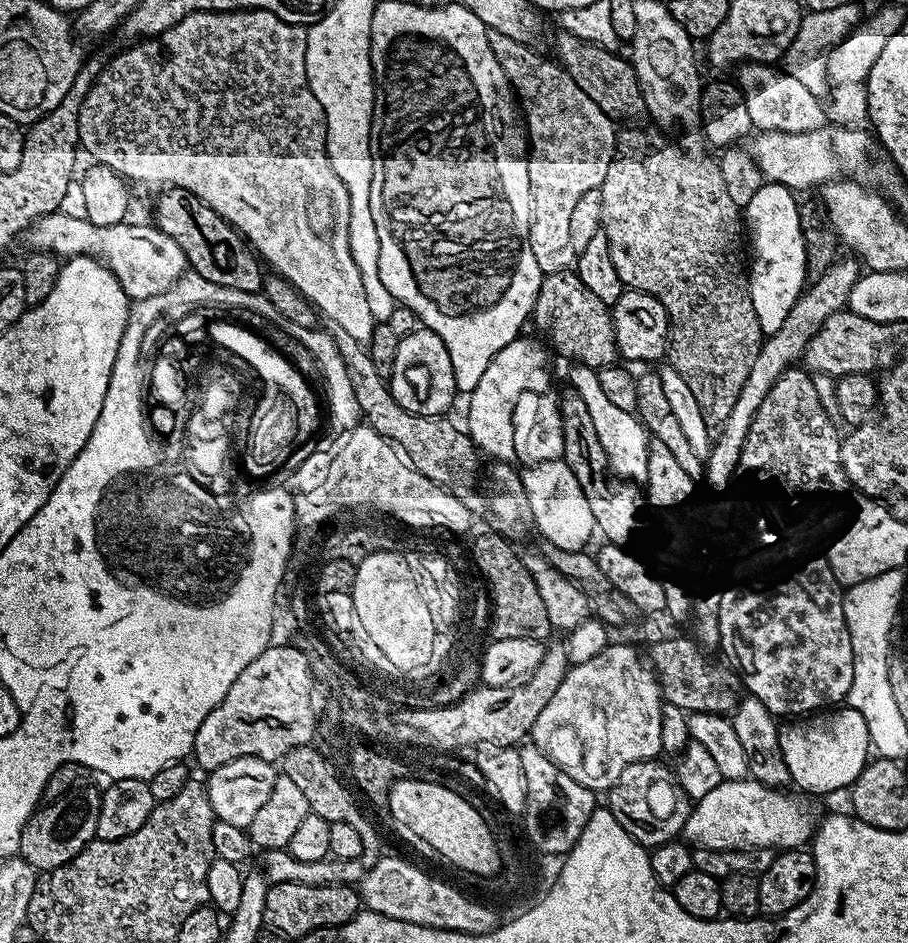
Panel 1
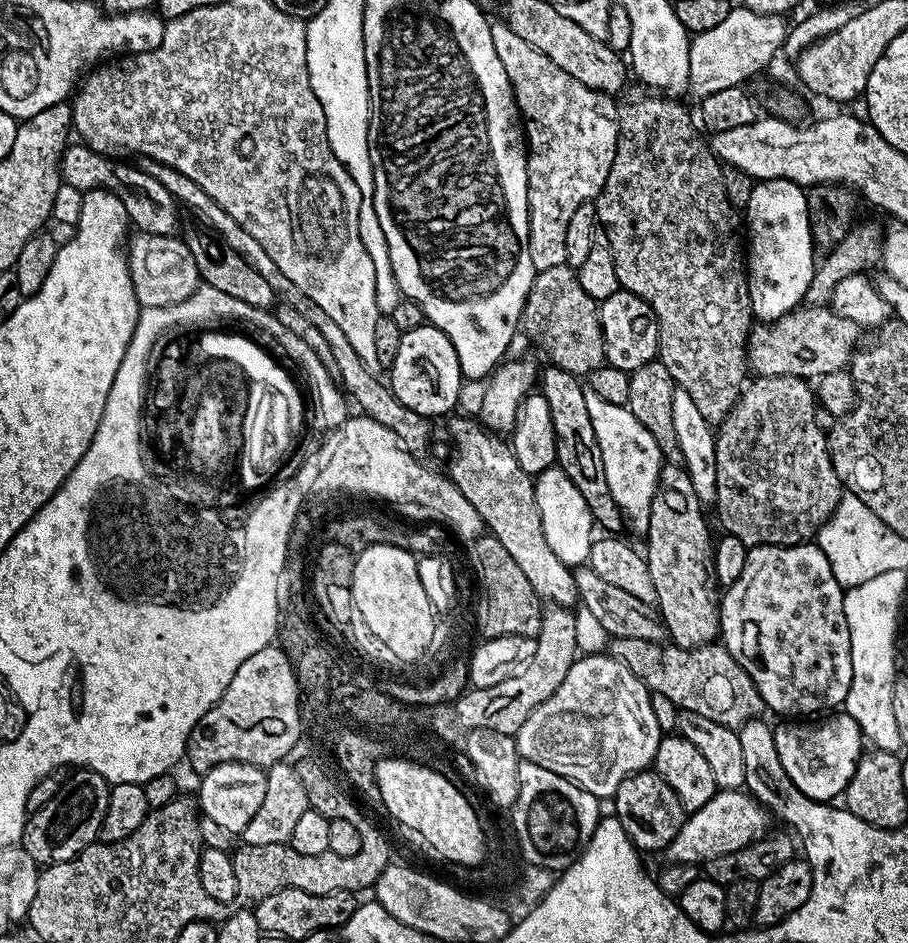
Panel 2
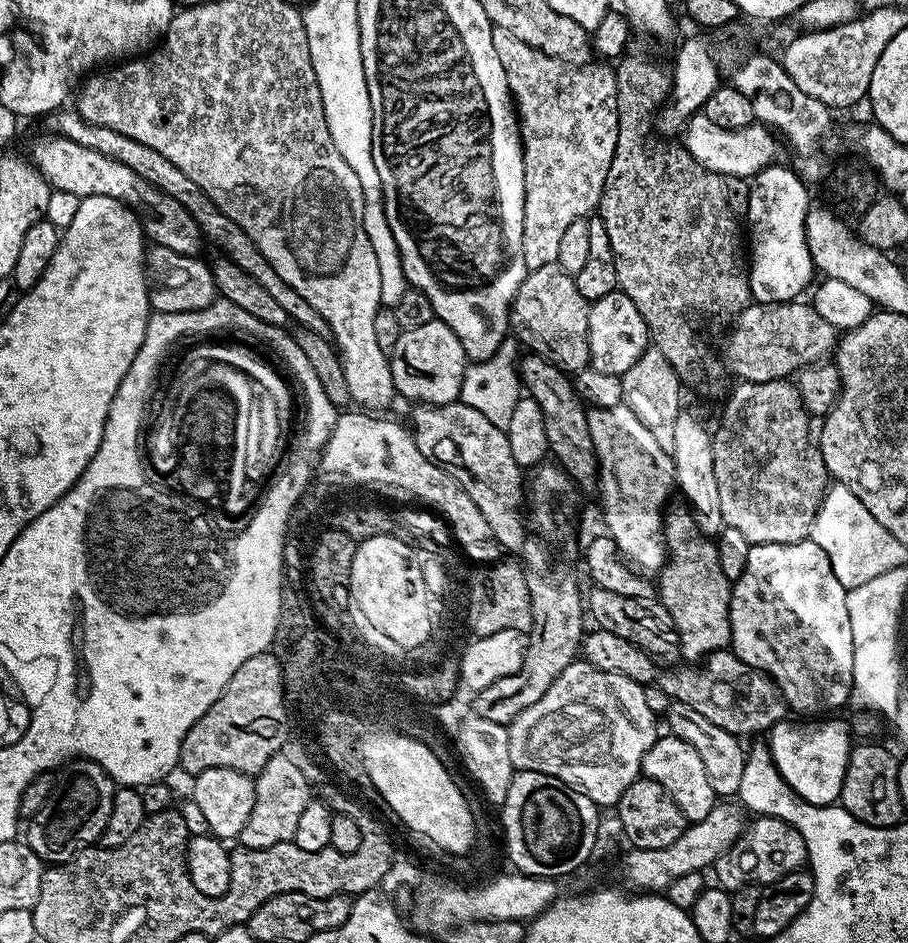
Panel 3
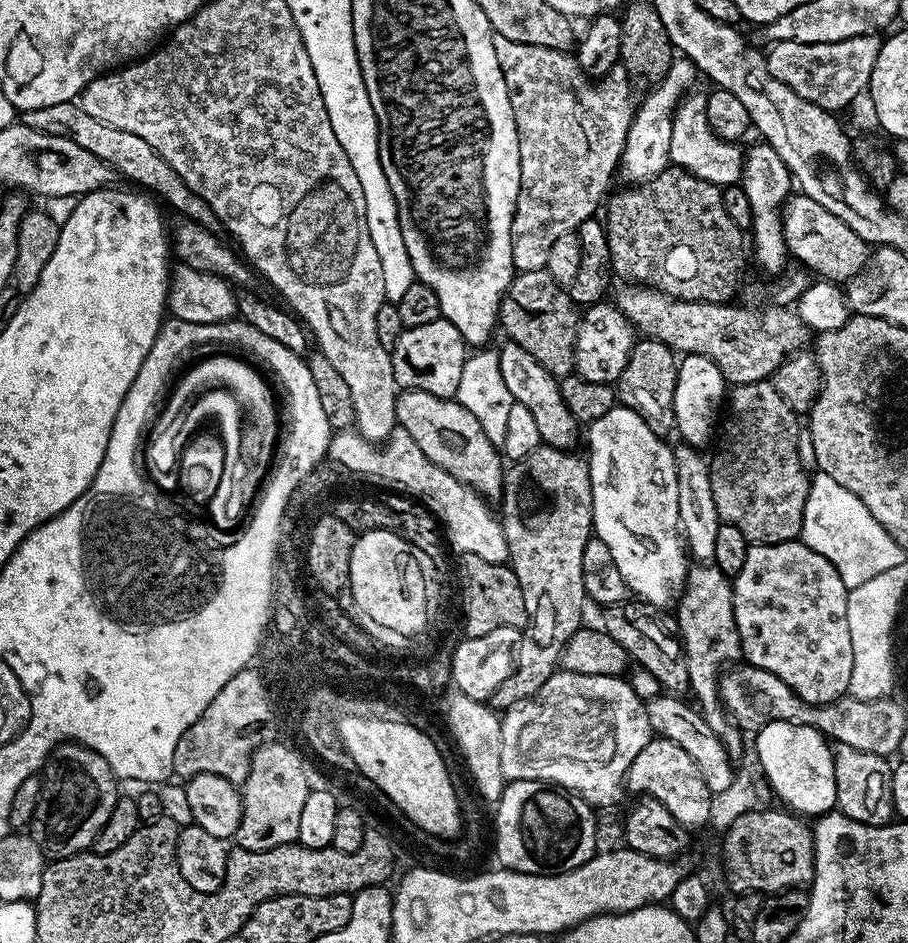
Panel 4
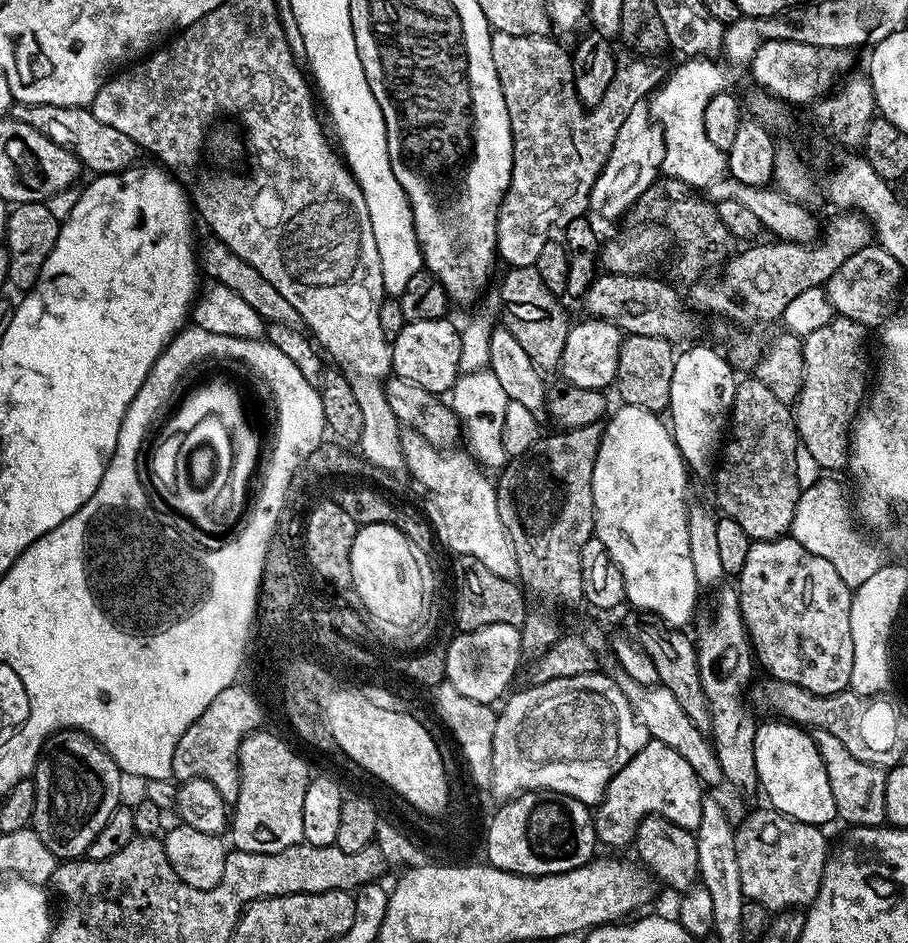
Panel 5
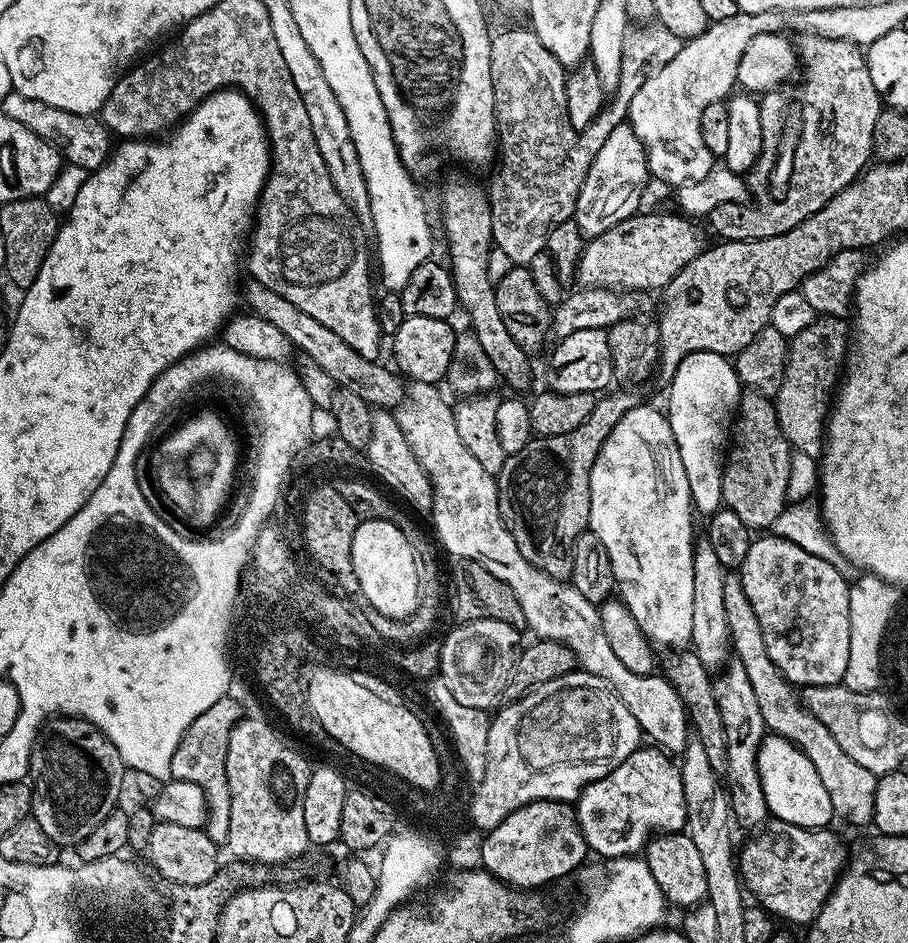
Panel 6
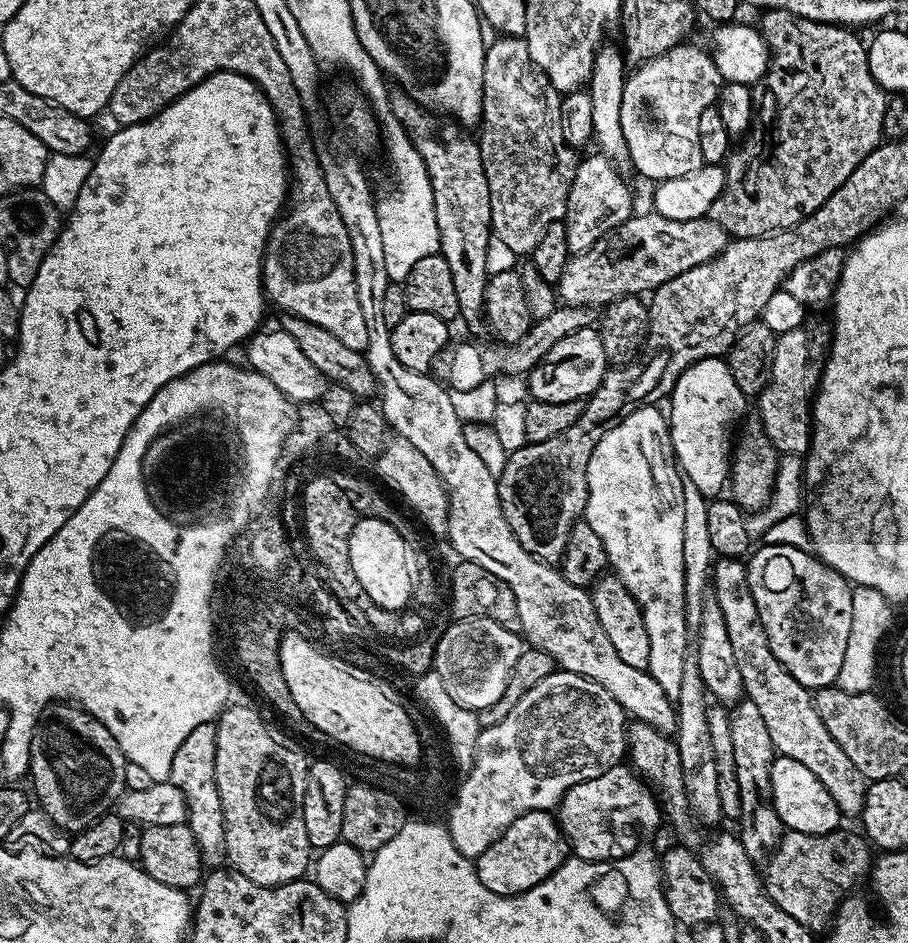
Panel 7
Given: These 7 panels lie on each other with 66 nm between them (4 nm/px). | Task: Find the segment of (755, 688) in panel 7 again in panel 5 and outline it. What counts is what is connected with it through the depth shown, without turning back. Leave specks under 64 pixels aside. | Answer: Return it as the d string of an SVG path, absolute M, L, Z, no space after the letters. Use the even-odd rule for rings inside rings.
M815 730L814 739L822 754L822 762L826 766L826 778L830 778L830 794L834 794L837 817L841 821L844 819L845 825L857 828L874 828L883 825L886 814L885 769L870 762L862 762L862 758L854 758L854 754L850 754L850 750L846 750L846 746L842 746L842 742L838 742L838 738L834 738L834 734L826 734L826 730Z

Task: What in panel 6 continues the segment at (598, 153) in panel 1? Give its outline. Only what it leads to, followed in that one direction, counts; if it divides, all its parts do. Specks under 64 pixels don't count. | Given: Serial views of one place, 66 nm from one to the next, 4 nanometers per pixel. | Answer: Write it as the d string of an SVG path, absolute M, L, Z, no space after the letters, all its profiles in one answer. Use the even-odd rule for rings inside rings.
M659 22L649 23L647 26L629 27L628 33L622 38L622 74L618 74L618 86L615 92L611 93L610 99L600 109L596 120L590 126L577 129L568 125L568 115L566 114L566 79L565 65L558 62L558 58L554 58L554 54L550 54L550 50L546 50L546 46L542 46L542 42L538 42L538 38L532 32L531 27L524 28L508 28L505 32L495 33L490 42L490 78L494 88L494 106L496 107L496 130L498 133L498 163L495 165L496 173L492 176L492 185L487 185L486 191L488 201L490 202L490 210L492 211L492 242L495 247L502 250L502 254L506 254L506 258L510 258L513 265L528 266L531 265L532 259L545 251L548 243L548 231L555 224L561 224L563 220L573 219L576 210L576 195L580 192L582 182L586 178L586 174L590 170L590 162L594 162L594 158L598 154L598 150L602 150L602 142L606 142L606 138L610 138L610 130L614 130L619 124L625 123L628 119L628 107L630 102L634 102L634 94L638 94L638 90L642 88L642 82L646 82L646 78L650 74L650 70L655 70L666 66L666 62L670 62L670 58L674 58L674 54L678 54L678 50L682 50L685 41L681 37L675 36L673 32L668 30L664 24Z

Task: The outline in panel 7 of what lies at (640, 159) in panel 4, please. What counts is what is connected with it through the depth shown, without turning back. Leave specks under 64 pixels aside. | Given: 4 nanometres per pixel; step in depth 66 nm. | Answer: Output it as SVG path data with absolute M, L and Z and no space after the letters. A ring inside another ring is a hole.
M593 154L579 161L576 173L570 186L570 194L566 202L566 214L563 218L568 251L575 254L585 252L598 238L602 238L612 228L617 228L620 223L633 215L632 192L624 185L624 180L616 172L612 161L605 156Z

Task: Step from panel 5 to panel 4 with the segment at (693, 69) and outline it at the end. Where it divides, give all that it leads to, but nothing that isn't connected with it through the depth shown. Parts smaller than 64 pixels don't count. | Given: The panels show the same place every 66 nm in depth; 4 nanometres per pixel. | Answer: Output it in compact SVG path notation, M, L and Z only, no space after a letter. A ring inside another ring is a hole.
M685 99L673 115L673 138L670 141L670 161L675 167L692 172L711 184L732 186L741 179L744 157L741 149L730 140L720 140L710 130L704 113L704 100Z

